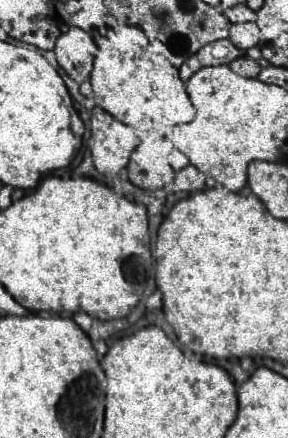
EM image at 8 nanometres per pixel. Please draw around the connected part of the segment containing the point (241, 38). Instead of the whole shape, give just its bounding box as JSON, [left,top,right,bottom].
[229,23,259,51]

